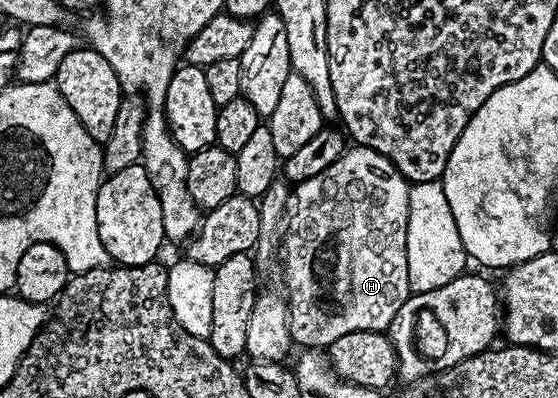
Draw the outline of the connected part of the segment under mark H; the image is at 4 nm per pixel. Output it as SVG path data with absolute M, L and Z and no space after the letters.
M353 144L322 175L299 182L282 225L282 257L288 302L288 326L300 347L327 347L350 331L384 331L410 295L406 263L406 227L410 183L378 151Z

